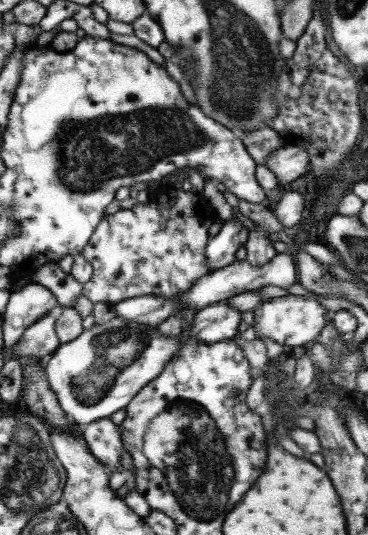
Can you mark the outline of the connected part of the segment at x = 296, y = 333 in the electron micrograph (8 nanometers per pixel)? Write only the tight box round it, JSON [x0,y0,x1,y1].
[253,295,333,349]

